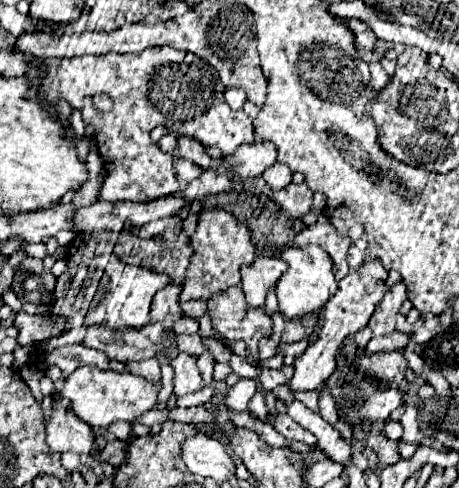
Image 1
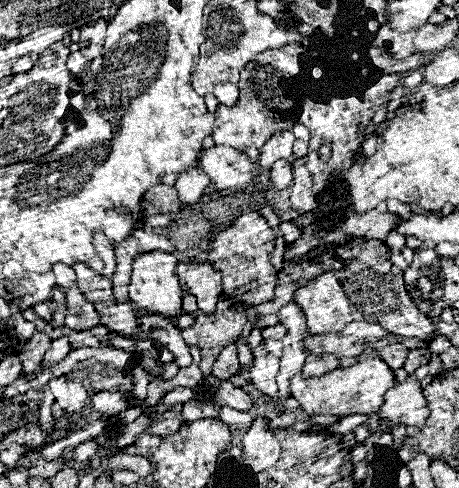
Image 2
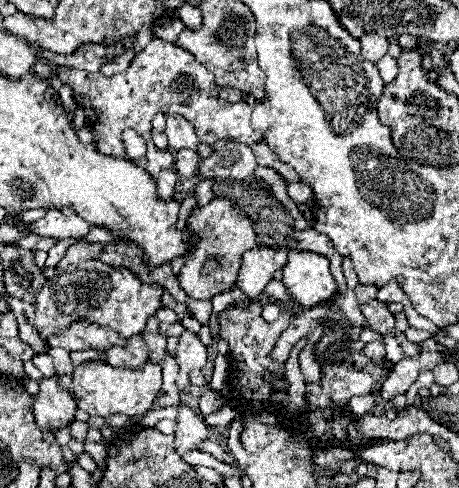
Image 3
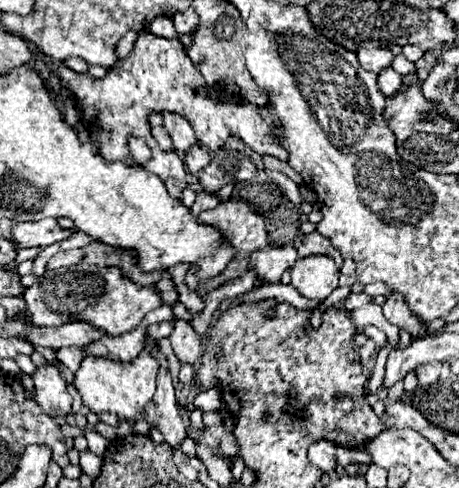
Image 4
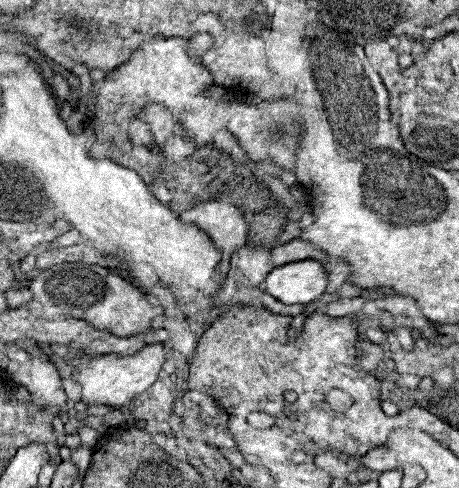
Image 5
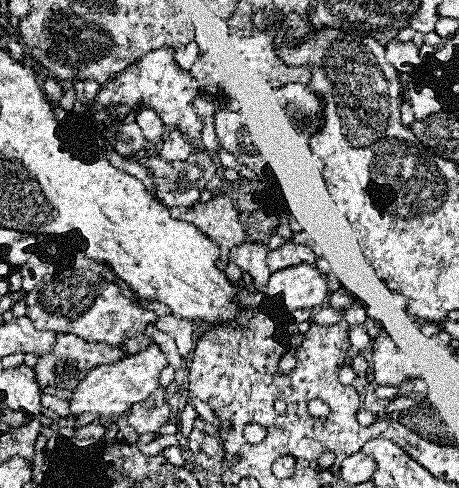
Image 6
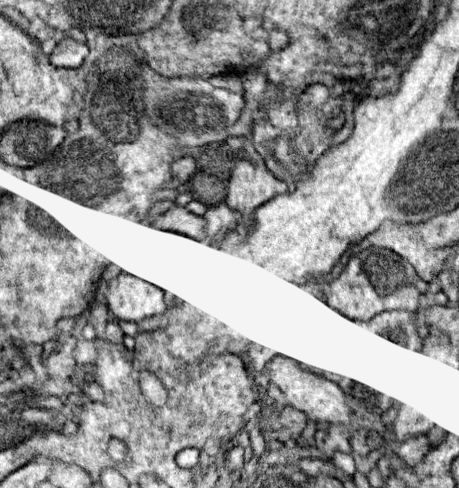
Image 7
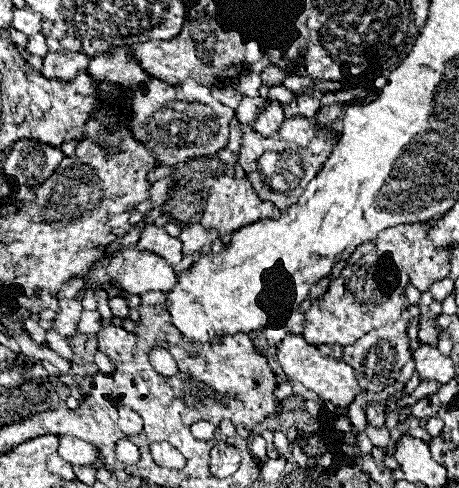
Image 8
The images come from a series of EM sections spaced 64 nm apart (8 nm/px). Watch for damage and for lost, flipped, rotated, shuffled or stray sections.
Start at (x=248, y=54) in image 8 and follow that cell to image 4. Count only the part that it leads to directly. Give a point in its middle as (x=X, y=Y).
(x=187, y=22)

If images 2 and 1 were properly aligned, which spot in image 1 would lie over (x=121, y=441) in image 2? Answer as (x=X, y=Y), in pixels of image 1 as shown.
(x=338, y=447)

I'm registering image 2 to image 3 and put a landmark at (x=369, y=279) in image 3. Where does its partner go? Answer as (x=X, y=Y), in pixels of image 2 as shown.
(x=90, y=274)

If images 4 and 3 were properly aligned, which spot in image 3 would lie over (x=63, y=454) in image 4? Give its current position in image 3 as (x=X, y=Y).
(x=58, y=459)

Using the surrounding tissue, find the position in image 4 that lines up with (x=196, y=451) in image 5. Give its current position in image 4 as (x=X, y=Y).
(x=201, y=465)

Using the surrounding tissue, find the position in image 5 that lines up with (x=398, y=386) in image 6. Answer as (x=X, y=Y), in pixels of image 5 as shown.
(x=421, y=376)

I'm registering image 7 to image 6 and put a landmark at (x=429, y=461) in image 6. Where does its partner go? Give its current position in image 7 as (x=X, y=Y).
(x=3, y=469)

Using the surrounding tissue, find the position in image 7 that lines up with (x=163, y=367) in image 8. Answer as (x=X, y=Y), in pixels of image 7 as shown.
(x=155, y=398)

